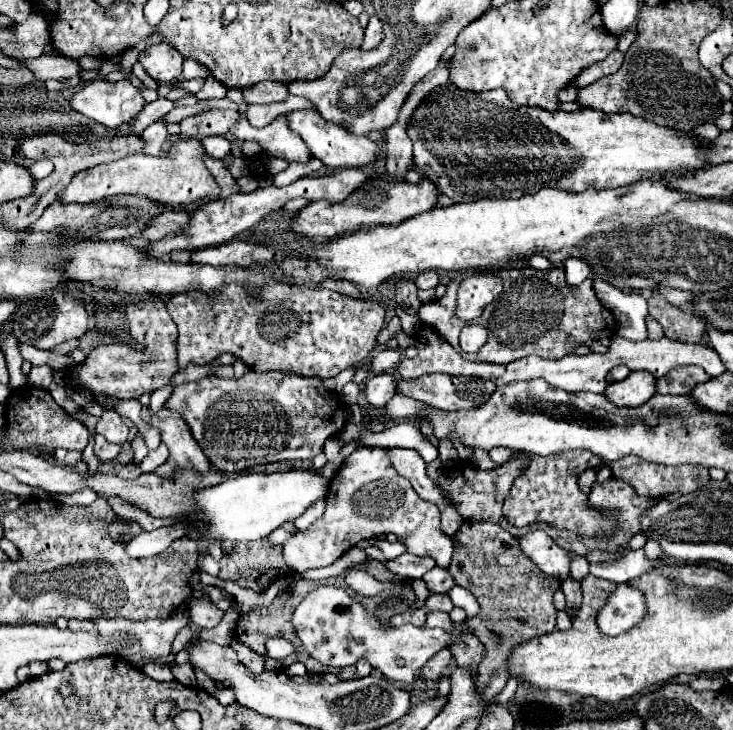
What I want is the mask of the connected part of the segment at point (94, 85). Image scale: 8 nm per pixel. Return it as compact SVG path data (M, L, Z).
M93 80L85 88L79 88L71 98L71 108L79 114L93 118L95 122L117 128L131 122L145 106L145 100L129 80L109 82Z

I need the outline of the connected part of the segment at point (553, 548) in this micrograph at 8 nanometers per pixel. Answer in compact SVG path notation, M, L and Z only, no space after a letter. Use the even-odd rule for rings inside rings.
M533 530L521 538L517 538L519 548L525 556L529 556L541 572L553 578L565 580L569 574L569 556L567 552L555 544L551 536L547 536L543 530Z

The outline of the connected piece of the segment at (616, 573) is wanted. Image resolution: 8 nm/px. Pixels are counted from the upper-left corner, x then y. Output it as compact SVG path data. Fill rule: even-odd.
M631 550L629 554L621 556L619 560L591 564L589 566L589 574L619 584L619 582L629 582L629 580L637 578L639 574L647 572L649 568L659 566L661 562L665 562L665 558L661 558L657 562L651 562L651 560L645 558L645 552L643 550Z

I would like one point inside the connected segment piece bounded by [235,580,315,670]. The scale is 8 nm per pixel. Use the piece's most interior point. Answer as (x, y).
(254, 629)

